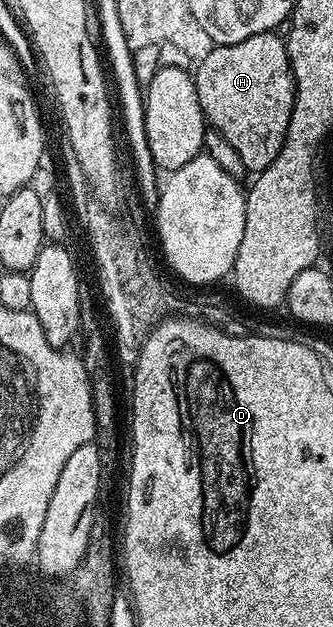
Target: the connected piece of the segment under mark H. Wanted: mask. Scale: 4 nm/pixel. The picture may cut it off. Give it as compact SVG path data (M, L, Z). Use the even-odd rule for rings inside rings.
M274 31L266 32L254 34L240 43L215 44L214 50L198 62L192 73L196 95L209 128L224 135L224 139L232 143L232 148L236 150L236 155L240 155L246 170L254 175L267 169L280 155L294 106L294 69L290 66L286 42L277 35Z

